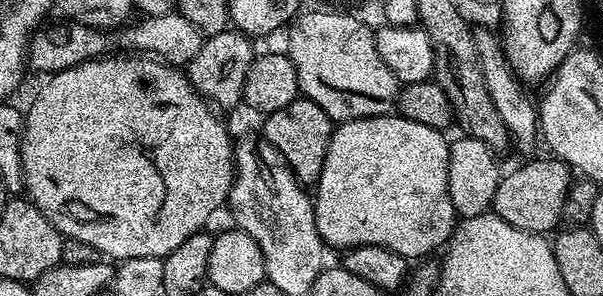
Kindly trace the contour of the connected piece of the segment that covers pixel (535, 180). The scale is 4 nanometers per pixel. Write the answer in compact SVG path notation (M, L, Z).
M548 158L531 161L509 175L504 174L499 180L492 201L492 212L518 230L545 235L563 221L563 208L571 189L573 173L562 161Z

